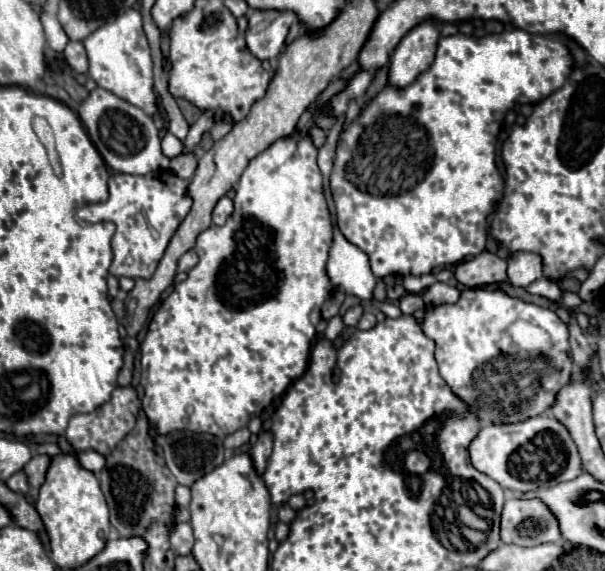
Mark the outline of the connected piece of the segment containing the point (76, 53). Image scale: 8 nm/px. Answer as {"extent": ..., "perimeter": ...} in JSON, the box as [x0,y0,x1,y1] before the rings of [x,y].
{"extent":[64,42,88,74],"perimeter":[[[70,42],[68,48],[64,50],[64,56],[76,74],[88,74],[88,58],[80,42]]]}

